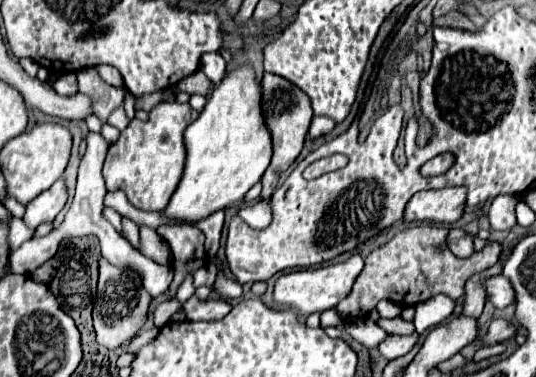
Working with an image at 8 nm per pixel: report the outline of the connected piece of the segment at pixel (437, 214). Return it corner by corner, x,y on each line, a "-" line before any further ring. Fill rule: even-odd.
440,188
424,190
410,198
404,220
432,220
440,224
452,224
460,220
466,206
466,188

